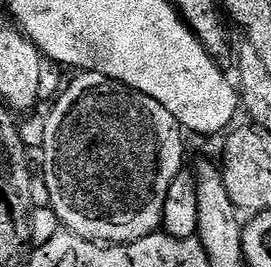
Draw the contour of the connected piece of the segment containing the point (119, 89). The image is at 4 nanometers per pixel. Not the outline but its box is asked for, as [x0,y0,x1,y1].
[31,72,185,246]

